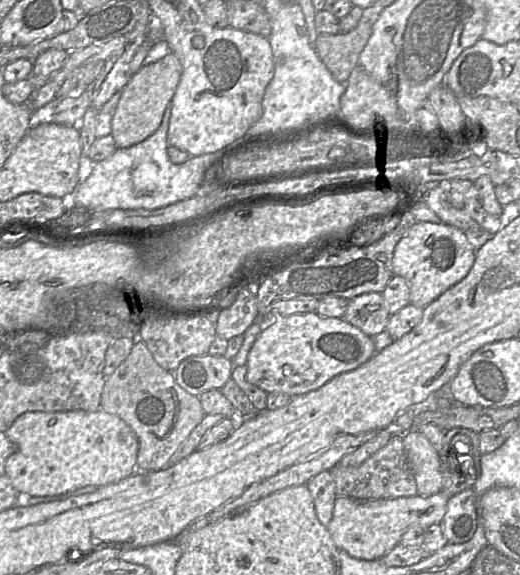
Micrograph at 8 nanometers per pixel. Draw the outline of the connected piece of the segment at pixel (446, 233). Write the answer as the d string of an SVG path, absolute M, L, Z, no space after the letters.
M416 222L394 249L392 271L393 275L399 275L407 281L409 303L424 308L468 274L475 253L465 234L458 228L442 222Z

